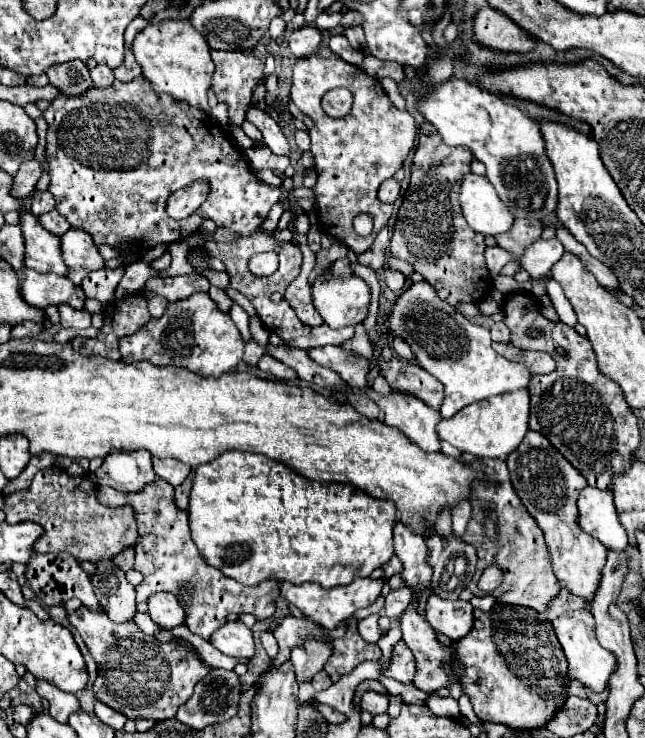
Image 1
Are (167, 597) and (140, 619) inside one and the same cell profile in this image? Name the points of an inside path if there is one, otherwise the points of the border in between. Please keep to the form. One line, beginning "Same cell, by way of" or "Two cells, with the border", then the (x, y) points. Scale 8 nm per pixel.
Two cells, with the border (148, 612), (151, 615), (153, 622), (160, 626), (160, 629)

